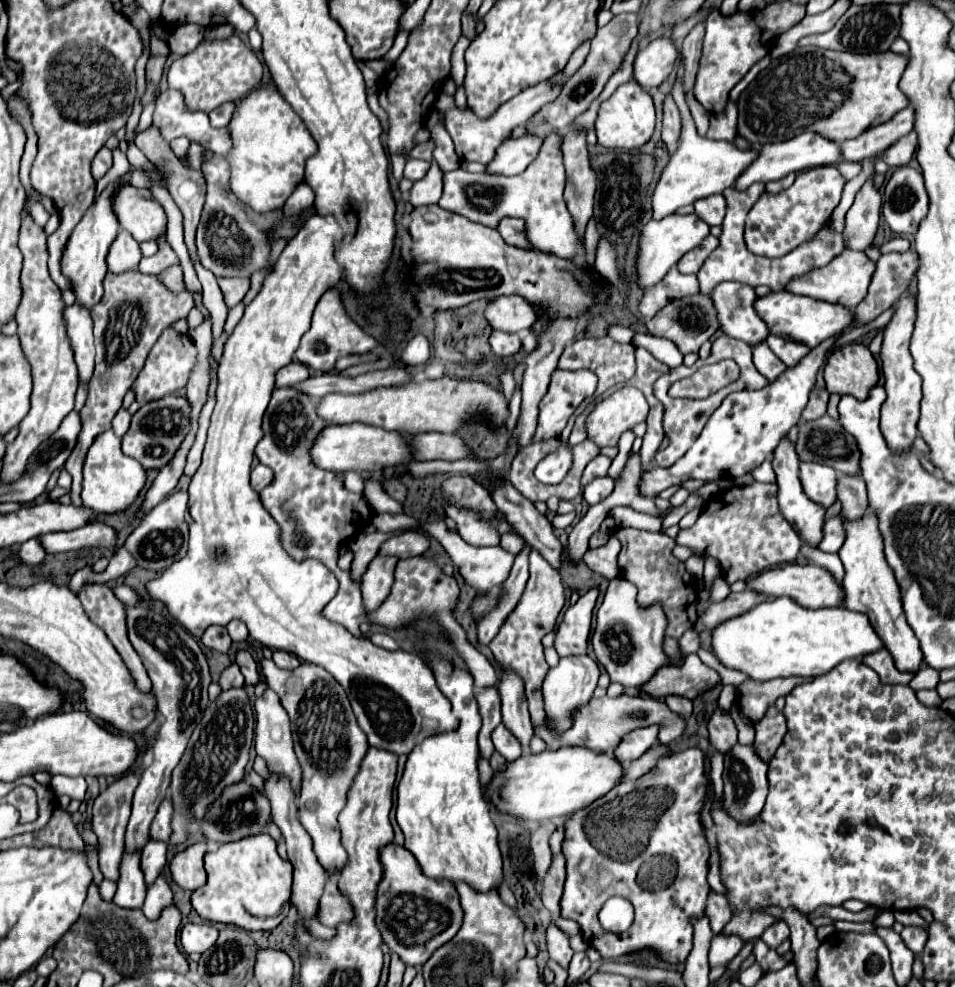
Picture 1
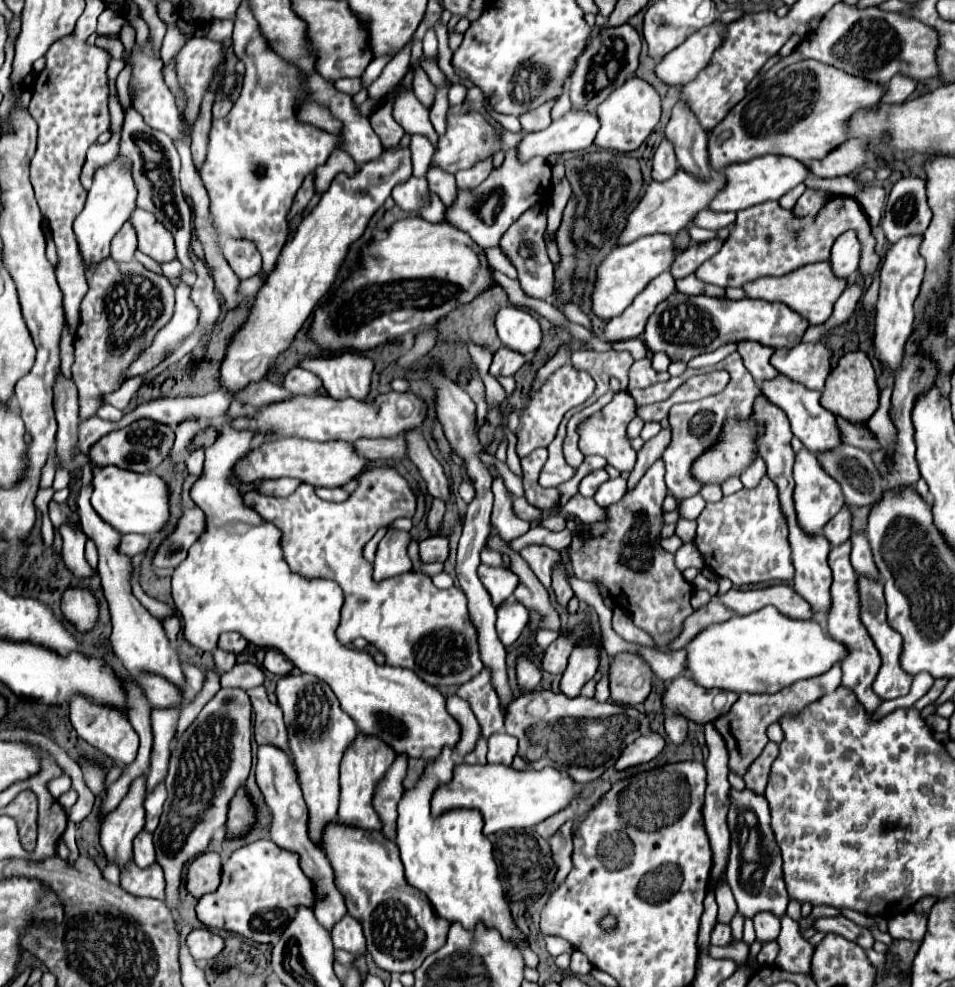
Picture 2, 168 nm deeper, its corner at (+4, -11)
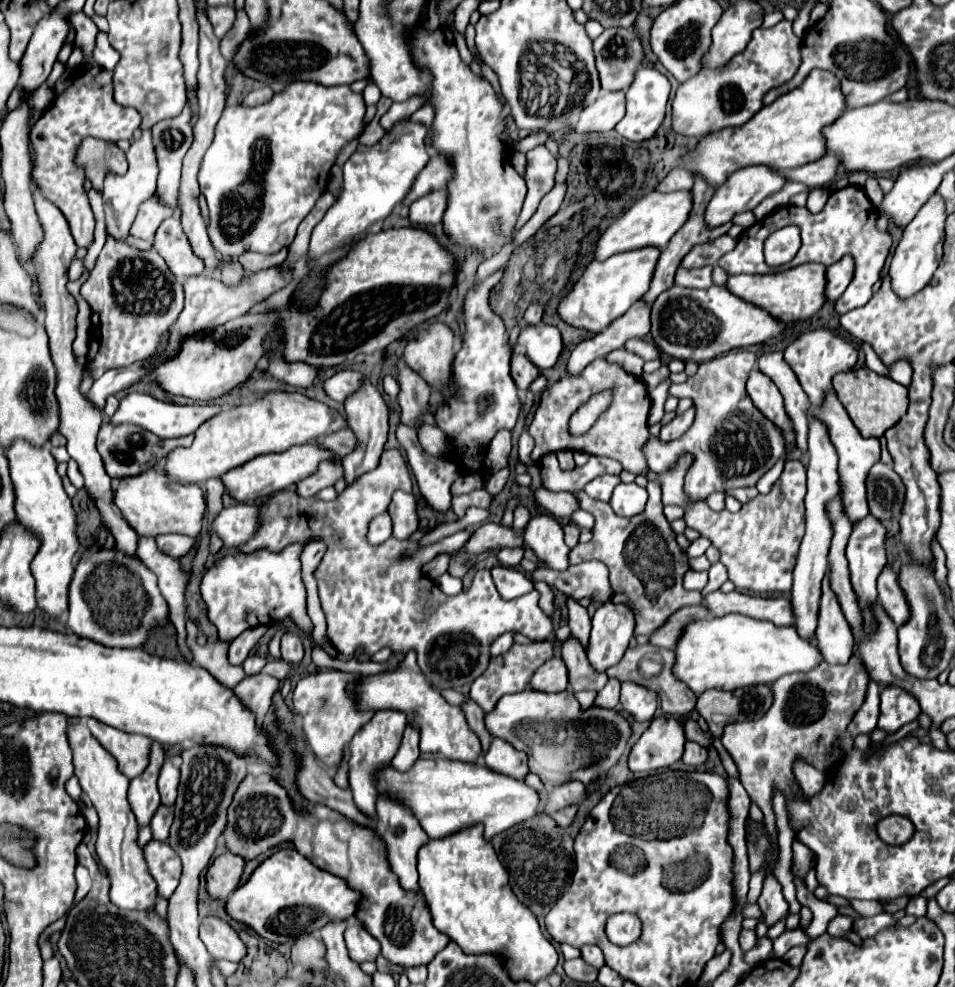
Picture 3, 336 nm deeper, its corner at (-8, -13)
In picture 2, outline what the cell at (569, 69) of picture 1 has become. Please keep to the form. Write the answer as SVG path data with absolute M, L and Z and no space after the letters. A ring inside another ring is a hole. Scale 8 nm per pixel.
M561 95L560 98L556 101L552 111L551 118L552 120L557 120L566 112L571 109L571 102L568 95Z

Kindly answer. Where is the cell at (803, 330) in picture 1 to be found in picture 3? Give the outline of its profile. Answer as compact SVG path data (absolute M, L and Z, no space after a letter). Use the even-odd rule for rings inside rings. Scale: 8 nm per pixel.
M672 285L664 291L652 309L652 339L658 349L670 357L682 361L704 363L714 357L728 353L730 349L762 345L768 339L782 335L786 323L768 315L762 307L738 299L728 289L710 287L710 289L684 289Z

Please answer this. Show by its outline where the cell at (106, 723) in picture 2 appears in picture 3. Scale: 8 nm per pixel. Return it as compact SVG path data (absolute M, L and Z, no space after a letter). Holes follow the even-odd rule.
M88 719L88 729L98 739L98 743L102 743L102 747L116 757L118 769L128 779L138 777L148 767L148 751L152 747L152 739L124 733L100 723L98 719Z

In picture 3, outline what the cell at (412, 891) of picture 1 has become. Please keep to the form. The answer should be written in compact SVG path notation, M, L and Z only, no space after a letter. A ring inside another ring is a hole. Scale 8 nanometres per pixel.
M268 773L246 775L240 783L232 805L228 807L228 827L224 837L226 847L244 859L254 859L278 843L292 841L316 867L342 877L348 887L362 895L356 919L360 919L366 931L380 941L382 955L394 965L404 969L428 965L434 955L450 943L444 933L436 931L422 893L410 893L400 887L400 881L388 863L384 841L380 841L374 827L356 827L356 823L344 819L344 815L326 805L314 805L308 815L298 815L292 809L286 791Z

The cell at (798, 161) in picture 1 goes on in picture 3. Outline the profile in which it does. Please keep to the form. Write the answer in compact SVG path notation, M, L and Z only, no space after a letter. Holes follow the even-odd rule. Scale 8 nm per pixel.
M756 165L756 167L744 167L736 173L732 173L724 185L720 185L716 189L716 195L712 197L712 201L708 203L706 207L706 223L710 227L716 227L716 225L722 225L722 223L728 223L736 213L744 213L744 211L752 211L756 205L760 205L766 197L778 193L784 185L788 183L788 179L778 173L776 169L772 167L766 167L766 165Z

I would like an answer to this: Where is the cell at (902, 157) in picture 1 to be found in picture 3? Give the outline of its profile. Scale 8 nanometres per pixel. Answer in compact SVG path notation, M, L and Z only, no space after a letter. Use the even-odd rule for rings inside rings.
M870 177L866 181L863 189L864 191L866 191L867 197L870 199L871 203L875 207L877 207L880 204L880 202L883 200L884 193L874 177Z

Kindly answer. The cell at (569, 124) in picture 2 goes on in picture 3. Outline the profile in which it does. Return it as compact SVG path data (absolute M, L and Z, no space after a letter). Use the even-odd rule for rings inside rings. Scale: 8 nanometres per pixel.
M604 93L592 105L584 107L574 127L576 133L604 133L616 127L624 117L624 93Z

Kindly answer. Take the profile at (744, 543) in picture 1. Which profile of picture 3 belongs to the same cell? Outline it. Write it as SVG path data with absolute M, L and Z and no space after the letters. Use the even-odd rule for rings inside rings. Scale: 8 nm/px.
M690 455L680 459L674 471L656 475L646 471L650 481L662 483L662 501L664 505L684 505L684 521L690 529L700 531L702 537L710 539L712 545L720 551L720 563L728 569L730 581L736 589L768 593L782 591L788 593L792 589L792 571L796 565L796 555L800 547L800 539L804 537L804 495L806 495L806 469L800 461L786 461L780 479L774 483L772 491L766 495L756 495L748 503L742 505L738 513L730 511L712 511L706 501L692 501L684 495L684 473L690 463ZM782 551L782 559L774 561L772 553Z

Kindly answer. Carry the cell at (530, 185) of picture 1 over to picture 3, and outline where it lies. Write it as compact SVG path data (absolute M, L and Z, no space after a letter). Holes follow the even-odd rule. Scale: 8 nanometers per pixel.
M538 145L526 153L524 181L528 187L528 195L524 199L520 219L516 221L516 231L522 229L522 225L534 215L540 199L554 187L554 173L556 173L556 159L548 153L544 145Z

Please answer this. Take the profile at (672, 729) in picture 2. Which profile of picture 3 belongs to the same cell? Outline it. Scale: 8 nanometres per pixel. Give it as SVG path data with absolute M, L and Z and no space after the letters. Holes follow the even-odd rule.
M686 741L684 755L682 755L682 761L686 765L700 765L706 761L706 757L708 757L708 751L702 745L698 745L694 741Z

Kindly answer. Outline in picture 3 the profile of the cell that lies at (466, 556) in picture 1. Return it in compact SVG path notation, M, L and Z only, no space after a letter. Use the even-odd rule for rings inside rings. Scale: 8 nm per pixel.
M504 565L494 567L492 579L494 579L494 585L496 585L500 597L504 597L504 599L516 599L534 589L532 581L528 581L528 577L514 567L504 567Z

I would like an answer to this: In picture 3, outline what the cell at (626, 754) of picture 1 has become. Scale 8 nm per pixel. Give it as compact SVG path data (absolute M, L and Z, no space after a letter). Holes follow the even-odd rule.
M656 717L644 735L634 743L628 767L630 771L662 769L676 763L684 753L684 729L678 719Z

